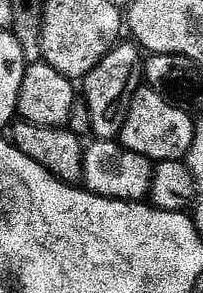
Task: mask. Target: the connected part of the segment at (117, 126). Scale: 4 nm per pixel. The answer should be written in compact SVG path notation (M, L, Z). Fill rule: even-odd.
M129 45L115 46L80 82L81 97L88 104L90 134L100 142L121 139L124 122L128 120L128 112L132 108L132 100L144 82L143 51L137 45Z

